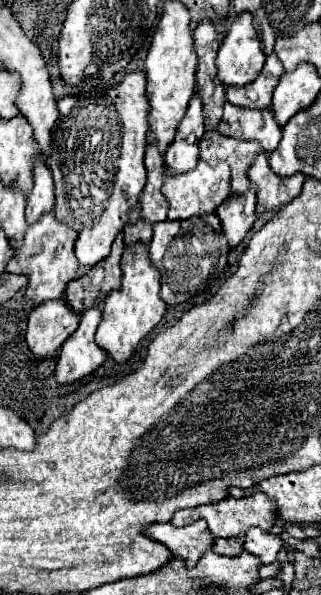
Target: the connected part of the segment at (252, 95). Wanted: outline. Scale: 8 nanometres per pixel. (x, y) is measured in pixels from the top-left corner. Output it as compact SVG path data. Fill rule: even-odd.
M270 54L266 58L266 64L258 78L246 86L228 86L226 88L226 100L234 106L246 106L246 108L270 108L272 104L272 92L278 84L278 78L282 76L282 62L278 62L276 54Z

